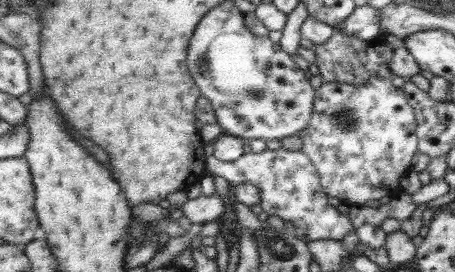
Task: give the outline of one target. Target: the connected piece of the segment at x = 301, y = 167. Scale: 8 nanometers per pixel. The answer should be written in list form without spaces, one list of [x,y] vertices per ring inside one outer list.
[[[283,147],[278,151],[250,152],[233,162],[222,161],[210,151],[207,159],[210,172],[228,180],[232,189],[245,183],[260,187],[263,190],[263,210],[271,216],[277,215],[284,221],[292,222],[295,232],[303,240],[343,241],[349,233],[356,231],[351,217],[329,203],[329,194],[322,187],[320,173],[304,150],[291,152]]]

